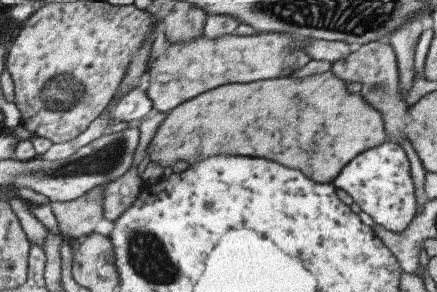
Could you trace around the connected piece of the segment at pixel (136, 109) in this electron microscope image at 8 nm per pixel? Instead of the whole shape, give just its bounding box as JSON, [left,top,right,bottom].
[111,85,153,124]

